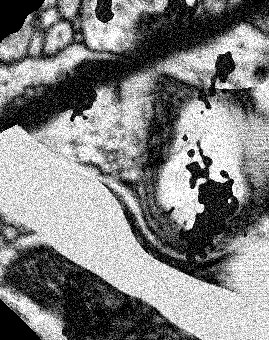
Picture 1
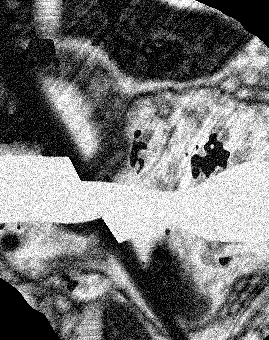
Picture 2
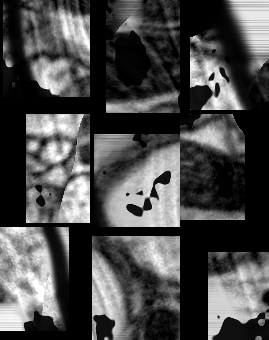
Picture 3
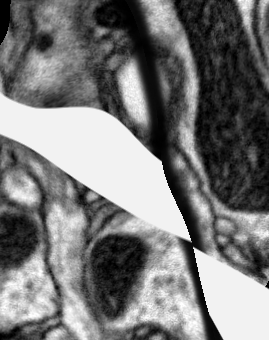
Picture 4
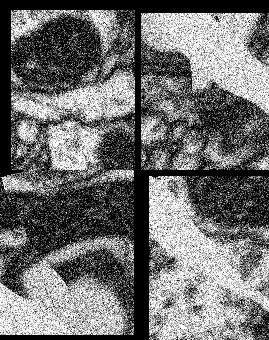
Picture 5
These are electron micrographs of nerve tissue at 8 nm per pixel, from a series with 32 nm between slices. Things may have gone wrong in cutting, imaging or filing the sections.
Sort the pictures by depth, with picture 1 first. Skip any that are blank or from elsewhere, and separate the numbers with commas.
1, 3, 2, 4, 5

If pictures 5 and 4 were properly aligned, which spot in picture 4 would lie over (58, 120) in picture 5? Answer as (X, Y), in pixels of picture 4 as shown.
(55, 299)

